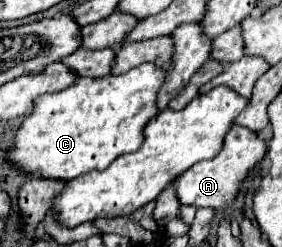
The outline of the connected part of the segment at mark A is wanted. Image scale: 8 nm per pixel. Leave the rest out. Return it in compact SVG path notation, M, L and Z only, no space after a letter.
M234 125L226 137L224 137L224 145L222 145L222 151L208 159L208 161L200 161L196 165L192 165L190 169L186 169L184 173L180 173L172 185L176 189L176 195L178 195L178 201L182 205L194 205L196 209L198 207L212 207L212 209L220 209L220 207L226 207L230 205L234 199L236 199L236 193L238 193L238 185L246 179L248 171L260 163L260 159L264 157L266 153L266 143L250 133L250 129L242 129L240 125Z

